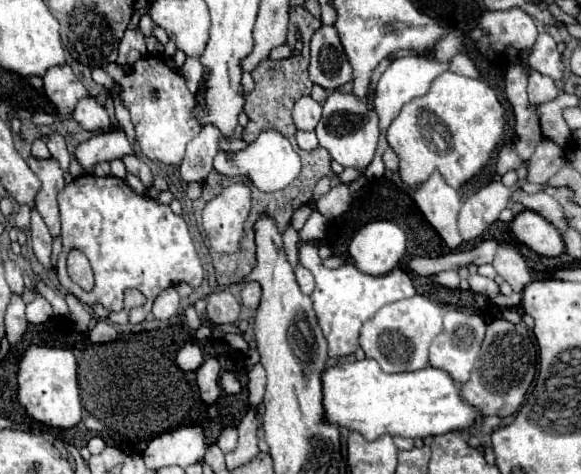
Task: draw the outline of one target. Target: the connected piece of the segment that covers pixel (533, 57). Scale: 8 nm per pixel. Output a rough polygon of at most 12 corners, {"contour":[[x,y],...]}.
{"contour":[[539,33],[527,53],[533,69],[555,81],[563,79],[557,43]]}

